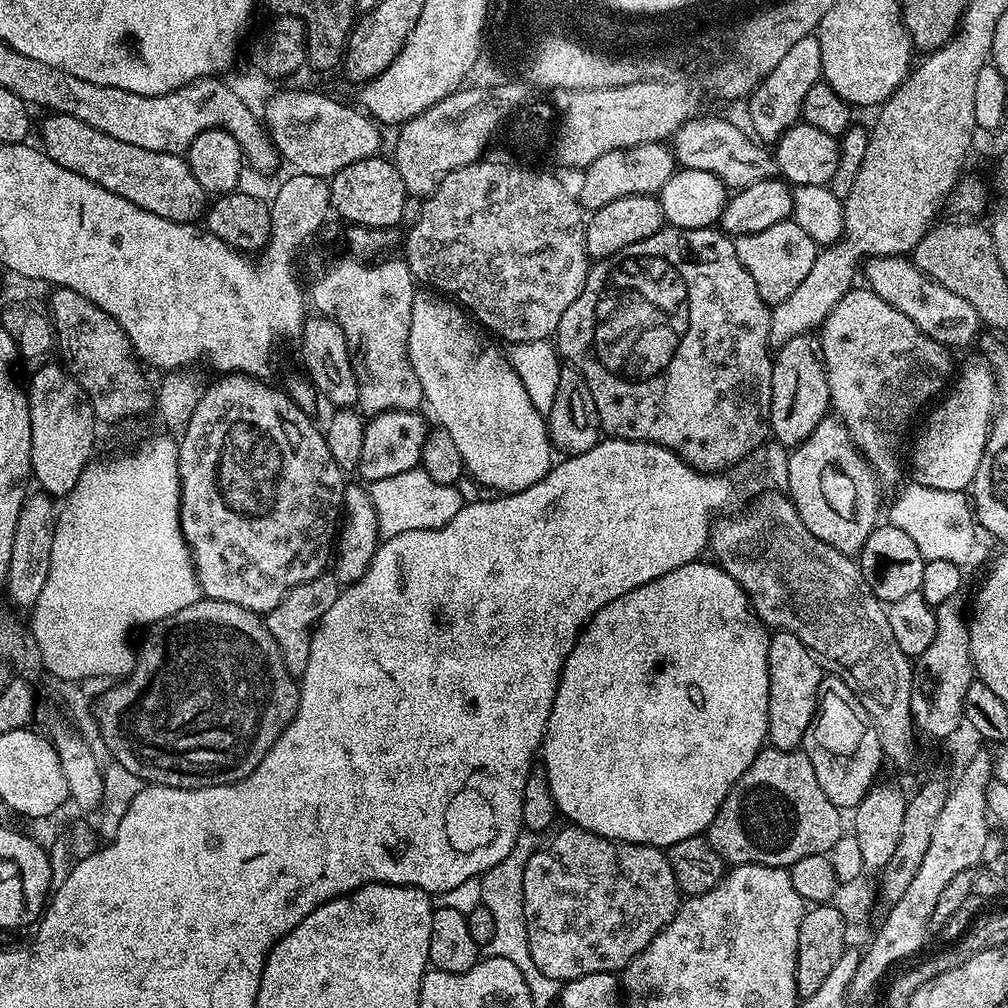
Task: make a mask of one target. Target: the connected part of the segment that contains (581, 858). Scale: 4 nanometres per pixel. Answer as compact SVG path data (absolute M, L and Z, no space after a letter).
M564 826L564 829L545 848L544 845L537 847L530 862L526 862L526 870L522 878L522 898L524 899L524 917L528 931L530 958L534 958L534 966L538 966L538 970L542 970L546 978L554 978L561 982L582 978L586 974L619 973L639 952L646 950L646 946L650 946L653 938L674 918L674 914L682 903L682 893L674 878L674 870L670 866L665 849L655 848L649 844L621 844L618 840L608 840L590 830L575 826Z

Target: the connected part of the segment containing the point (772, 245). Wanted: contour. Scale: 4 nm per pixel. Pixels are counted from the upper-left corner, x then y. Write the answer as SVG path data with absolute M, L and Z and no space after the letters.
M792 218L770 226L770 230L762 230L758 234L746 234L735 237L736 253L746 266L750 278L754 278L754 286L758 286L758 294L769 306L780 304L790 294L794 294L798 282L810 274L810 266L814 266L818 245L810 234L796 224Z

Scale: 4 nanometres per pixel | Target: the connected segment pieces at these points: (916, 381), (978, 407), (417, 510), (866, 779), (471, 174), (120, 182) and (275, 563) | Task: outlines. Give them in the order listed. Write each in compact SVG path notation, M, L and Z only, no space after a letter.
M867 286L853 287L841 298L820 325L818 339L832 399L831 411L846 426L856 448L868 459L877 477L881 481L894 479L900 472L900 447L904 444L904 435L912 419L919 414L920 407L927 400L934 399L936 395L939 397L953 379L953 353L943 344L922 334L918 326L906 318L906 314L894 310L894 306L878 298L878 294L874 294Z
M987 359L972 360L961 372L959 369L943 400L944 405L933 410L924 433L916 440L916 449L912 452L911 479L934 490L964 492L971 485L982 462L988 429L998 407L996 377L992 375Z
M419 466L367 485L378 518L378 530L384 538L406 534L406 530L434 530L446 526L446 522L450 522L466 503L466 497L458 489L456 484L434 482L434 478Z
M825 675L820 684L816 719L804 735L802 751L810 758L814 774L818 774L818 786L822 786L826 798L830 798L836 808L855 810L877 783L882 761L878 730L872 725L870 714L866 714L866 706L862 706L850 686L836 676Z
M488 159L455 168L429 196L423 197L424 205L408 237L402 240L403 259L408 261L409 270L421 285L431 286L451 298L493 337L508 340L509 345L555 337L562 314L582 294L588 281L590 257L584 241L586 216L582 205L558 177L548 172L511 168Z
M61 112L45 117L45 120L41 124L39 121L38 124L41 140L39 143L44 153L54 162L58 162L58 166L66 166L66 170L74 170L74 174L90 178L90 182L110 190L110 194L118 194L126 198L126 202L134 202L134 206L150 210L150 214L158 214L158 218L166 218L179 224L199 221L199 216L201 219L206 208L206 193L194 178L183 155L142 150L142 146L118 142L102 134L102 130L94 130L94 126L78 122L78 118L70 118Z
M224 374L212 385L205 387L200 394L200 401L190 418L187 428L183 429L178 440L178 470L180 471L180 529L188 550L192 554L192 567L196 569L196 580L200 583L201 593L207 599L218 602L234 602L234 606L242 606L257 614L266 614L282 602L289 588L310 582L314 578L325 575L327 566L334 556L334 541L338 536L338 521L342 516L344 489L346 487L345 469L334 462L330 450L324 441L324 433L319 427L312 425L313 417L303 412L288 397L287 392L279 387L271 388L263 379L243 374Z

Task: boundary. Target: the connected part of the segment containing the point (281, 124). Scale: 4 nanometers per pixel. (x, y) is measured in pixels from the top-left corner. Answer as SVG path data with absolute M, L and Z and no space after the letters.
M276 92L265 106L262 120L277 153L283 159L285 156L296 172L330 178L338 170L381 151L377 121L356 108L318 92Z

